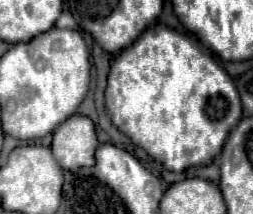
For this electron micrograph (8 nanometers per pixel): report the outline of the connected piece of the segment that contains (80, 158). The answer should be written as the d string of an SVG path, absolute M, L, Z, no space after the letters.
M73 115L53 133L51 151L57 163L65 171L79 171L81 167L93 165L93 155L97 149L95 125L85 115Z

